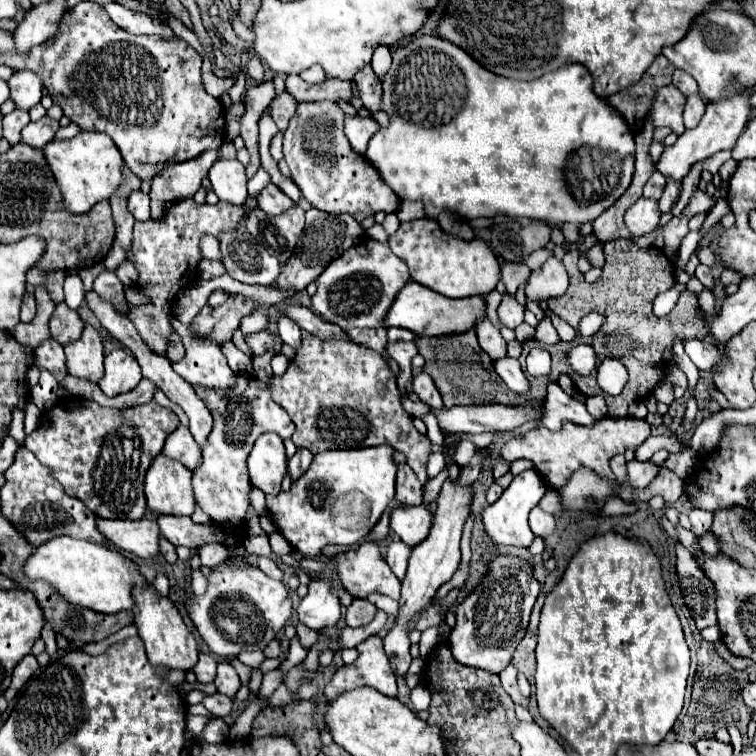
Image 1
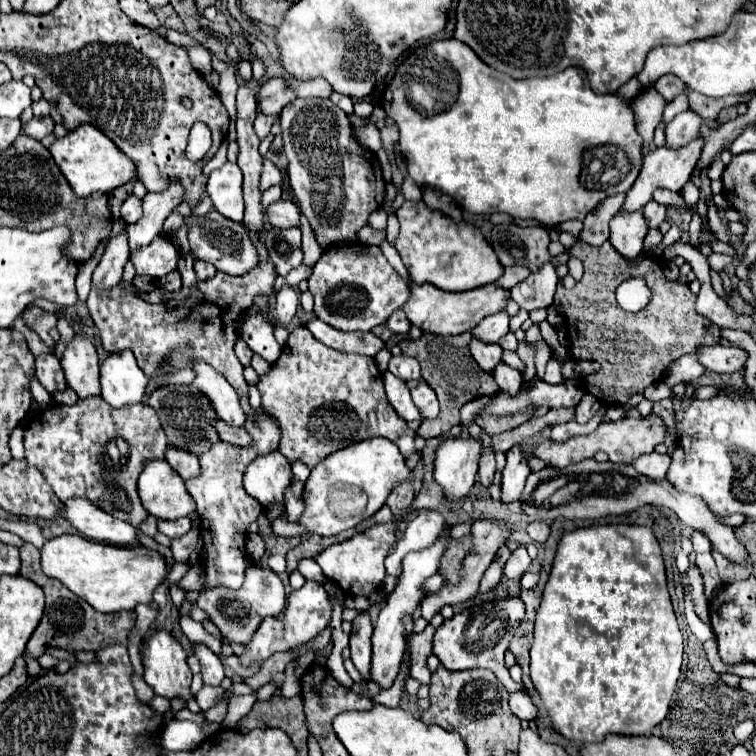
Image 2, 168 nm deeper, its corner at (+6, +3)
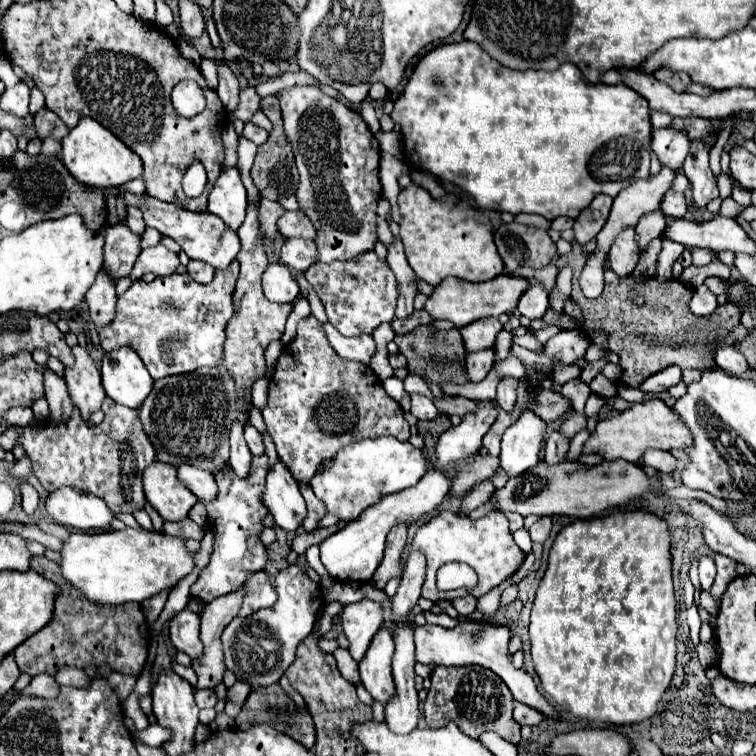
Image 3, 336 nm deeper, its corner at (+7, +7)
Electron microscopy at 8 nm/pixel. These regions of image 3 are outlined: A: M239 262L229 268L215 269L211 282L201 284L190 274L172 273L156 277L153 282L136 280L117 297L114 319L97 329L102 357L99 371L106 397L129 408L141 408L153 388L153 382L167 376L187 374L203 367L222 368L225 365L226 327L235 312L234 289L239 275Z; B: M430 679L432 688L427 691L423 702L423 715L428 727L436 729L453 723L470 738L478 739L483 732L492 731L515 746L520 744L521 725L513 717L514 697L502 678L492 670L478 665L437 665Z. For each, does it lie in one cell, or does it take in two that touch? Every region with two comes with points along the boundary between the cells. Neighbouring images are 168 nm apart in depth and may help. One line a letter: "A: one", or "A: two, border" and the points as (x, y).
A: two, border (102, 353), (109, 352), (120, 346), (131, 347), (154, 380)
B: one

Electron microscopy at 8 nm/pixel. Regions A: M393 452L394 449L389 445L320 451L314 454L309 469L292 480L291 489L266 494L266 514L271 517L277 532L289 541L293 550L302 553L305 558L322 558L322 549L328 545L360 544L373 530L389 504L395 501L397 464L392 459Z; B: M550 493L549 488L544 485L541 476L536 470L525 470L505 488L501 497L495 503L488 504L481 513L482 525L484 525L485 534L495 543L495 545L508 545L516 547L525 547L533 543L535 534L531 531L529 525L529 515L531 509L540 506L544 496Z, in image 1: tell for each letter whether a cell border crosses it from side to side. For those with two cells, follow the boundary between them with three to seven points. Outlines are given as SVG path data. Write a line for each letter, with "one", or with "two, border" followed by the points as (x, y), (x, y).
A: one
B: one

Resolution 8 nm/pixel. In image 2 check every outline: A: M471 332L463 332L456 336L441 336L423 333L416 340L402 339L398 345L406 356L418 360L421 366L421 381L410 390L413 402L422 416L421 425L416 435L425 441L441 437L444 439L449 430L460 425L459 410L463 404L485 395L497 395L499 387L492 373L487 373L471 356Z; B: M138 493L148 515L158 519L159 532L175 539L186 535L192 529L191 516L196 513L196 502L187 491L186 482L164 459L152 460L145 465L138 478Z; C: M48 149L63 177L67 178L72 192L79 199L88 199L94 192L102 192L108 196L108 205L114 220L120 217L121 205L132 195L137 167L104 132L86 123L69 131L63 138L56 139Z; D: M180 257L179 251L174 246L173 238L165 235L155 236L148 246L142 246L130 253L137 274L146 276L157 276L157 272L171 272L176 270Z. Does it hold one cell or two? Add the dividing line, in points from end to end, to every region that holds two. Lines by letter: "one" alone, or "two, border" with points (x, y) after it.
A: two, border (421, 380), (431, 388), (439, 404), (439, 410), (435, 417), (422, 419)
B: two, border (190, 517), (182, 516), (171, 520), (158, 520)
C: two, border (133, 181), (130, 180), (123, 185), (118, 185), (106, 194)
D: one

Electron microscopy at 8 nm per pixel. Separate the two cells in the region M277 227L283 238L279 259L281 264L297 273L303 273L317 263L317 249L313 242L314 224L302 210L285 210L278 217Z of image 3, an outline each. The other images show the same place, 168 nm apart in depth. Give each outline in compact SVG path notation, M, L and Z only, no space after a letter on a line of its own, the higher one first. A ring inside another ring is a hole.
M285 210L282 216L278 217L278 231L282 238L305 238L313 240L315 237L314 224L302 210Z
M283 238L280 248L280 263L297 273L306 272L317 263L317 249L313 240L305 238Z

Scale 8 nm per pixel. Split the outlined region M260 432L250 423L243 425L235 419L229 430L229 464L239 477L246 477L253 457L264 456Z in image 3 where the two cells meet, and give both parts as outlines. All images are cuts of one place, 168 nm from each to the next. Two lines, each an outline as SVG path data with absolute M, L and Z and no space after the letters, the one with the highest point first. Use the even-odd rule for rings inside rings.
M238 419L231 421L229 430L229 464L239 477L246 477L250 471L253 455L246 444L243 424Z
M246 423L246 425L243 425L243 433L248 449L250 449L253 457L264 456L265 447L260 432L252 424Z

